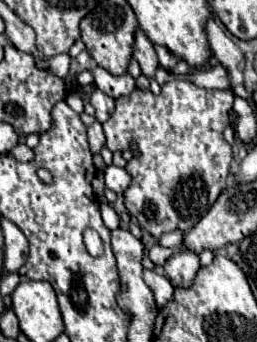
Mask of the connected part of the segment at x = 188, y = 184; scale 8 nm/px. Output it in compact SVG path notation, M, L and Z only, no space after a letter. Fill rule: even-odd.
M183 79L167 81L161 87L159 95L135 89L133 93L115 99L115 111L103 123L107 147L111 151L125 151L131 145L139 147L141 155L129 159L125 165L125 171L133 179L125 191L125 207L137 219L139 227L149 231L155 239L159 239L167 231L193 229L193 225L201 219L201 209L205 215L225 189L233 153L231 145L223 139L223 129L229 125L229 111L233 107L233 99L235 93L231 85L225 91L217 91L217 89L201 89L195 83Z

